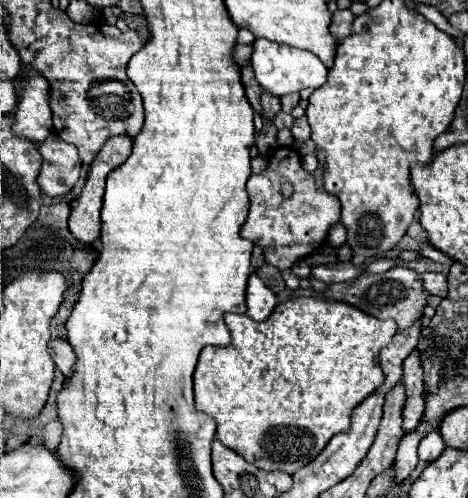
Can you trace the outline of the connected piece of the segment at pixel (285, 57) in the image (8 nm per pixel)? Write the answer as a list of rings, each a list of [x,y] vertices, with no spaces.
[[[256,39],[254,41],[254,53],[252,53],[252,69],[256,75],[256,81],[260,83],[264,93],[282,97],[294,91],[302,91],[306,87],[318,89],[326,83],[328,77],[328,69],[324,67],[324,63],[308,51],[284,45],[284,43],[276,43],[276,41],[268,41],[268,39]]]

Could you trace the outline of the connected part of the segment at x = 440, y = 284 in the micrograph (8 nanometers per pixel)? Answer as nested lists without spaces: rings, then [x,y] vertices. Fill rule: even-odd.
[[[422,273],[422,283],[430,295],[448,295],[448,279],[444,273]]]

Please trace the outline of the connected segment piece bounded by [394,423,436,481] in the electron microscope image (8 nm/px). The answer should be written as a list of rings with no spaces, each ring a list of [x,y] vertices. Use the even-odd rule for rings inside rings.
[[[420,423],[416,431],[412,431],[412,433],[408,433],[408,435],[402,437],[400,447],[398,447],[398,455],[394,459],[394,467],[396,467],[394,481],[404,481],[414,471],[414,467],[418,463],[418,441],[428,431],[436,431],[436,427],[432,427],[428,423]]]

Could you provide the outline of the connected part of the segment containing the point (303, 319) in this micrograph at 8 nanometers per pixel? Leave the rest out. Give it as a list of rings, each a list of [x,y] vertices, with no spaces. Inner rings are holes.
[[[296,297],[296,299],[290,299],[286,303],[278,303],[276,309],[272,311],[272,315],[266,321],[254,321],[248,315],[236,315],[236,313],[224,313],[224,321],[226,321],[226,327],[230,329],[232,341],[230,341],[228,347],[208,345],[208,347],[202,349],[198,365],[196,365],[196,371],[194,371],[196,409],[204,411],[206,415],[210,415],[216,421],[216,425],[218,425],[216,437],[226,447],[234,449],[236,453],[240,453],[244,459],[252,461],[260,469],[266,469],[266,471],[280,469],[280,471],[286,471],[290,475],[296,469],[300,469],[306,463],[310,463],[312,459],[316,459],[316,455],[328,445],[328,441],[336,433],[346,433],[350,429],[350,417],[352,417],[354,407],[360,405],[360,401],[370,397],[384,383],[384,373],[382,373],[378,355],[380,355],[380,349],[394,337],[394,333],[398,329],[394,321],[380,321],[380,319],[356,309],[354,305],[340,303],[340,301],[328,301],[328,299],[322,299],[322,297]]]

